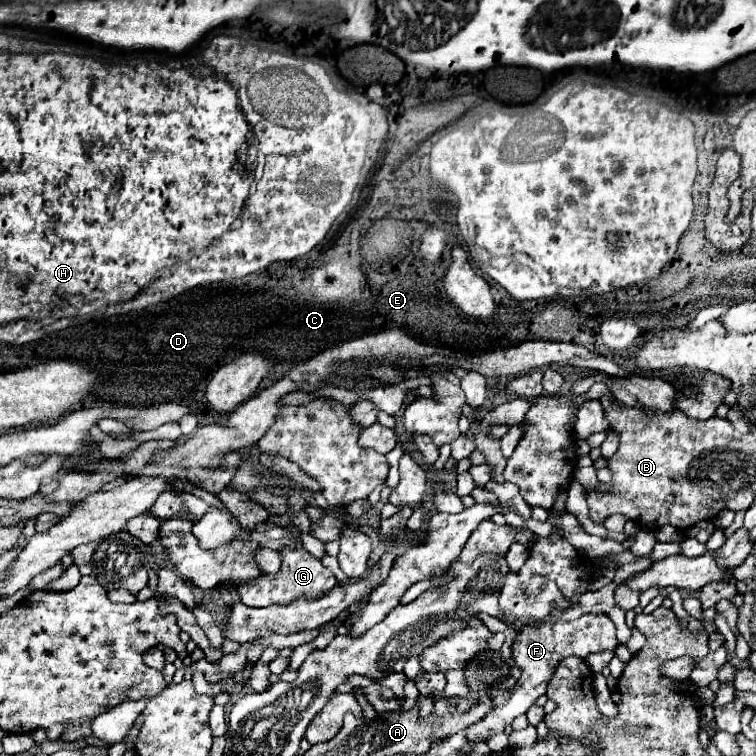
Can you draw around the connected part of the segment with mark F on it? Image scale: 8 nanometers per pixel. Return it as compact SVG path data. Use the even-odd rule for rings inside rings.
M561 610L551 612L551 618L555 620L555 624L547 624L547 626L539 626L539 628L523 628L517 634L517 640L513 644L513 660L521 668L521 676L517 678L517 684L515 684L511 696L507 698L507 702L503 706L497 706L481 722L469 726L469 730L467 730L467 740L469 742L473 742L473 744L485 742L493 734L503 732L503 728L507 724L511 724L515 716L525 714L527 708L531 704L535 704L535 700L541 694L545 694L547 682L551 680L555 668L567 656L587 658L593 652L615 650L617 648L619 642L615 638L615 624L609 620L609 616L605 616L605 614L583 614L579 620L563 622L563 620L559 620L559 614L561 614Z

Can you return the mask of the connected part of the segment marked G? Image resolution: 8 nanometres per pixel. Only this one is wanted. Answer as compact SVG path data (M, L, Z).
M283 548L279 550L283 556L283 566L277 574L263 574L255 580L243 582L239 584L239 594L241 594L241 602L247 606L271 606L271 604L293 604L297 598L307 598L307 600L315 600L325 596L333 586L335 586L335 576L331 570L327 570L319 558L311 556L305 548L297 548L297 550L289 550Z

